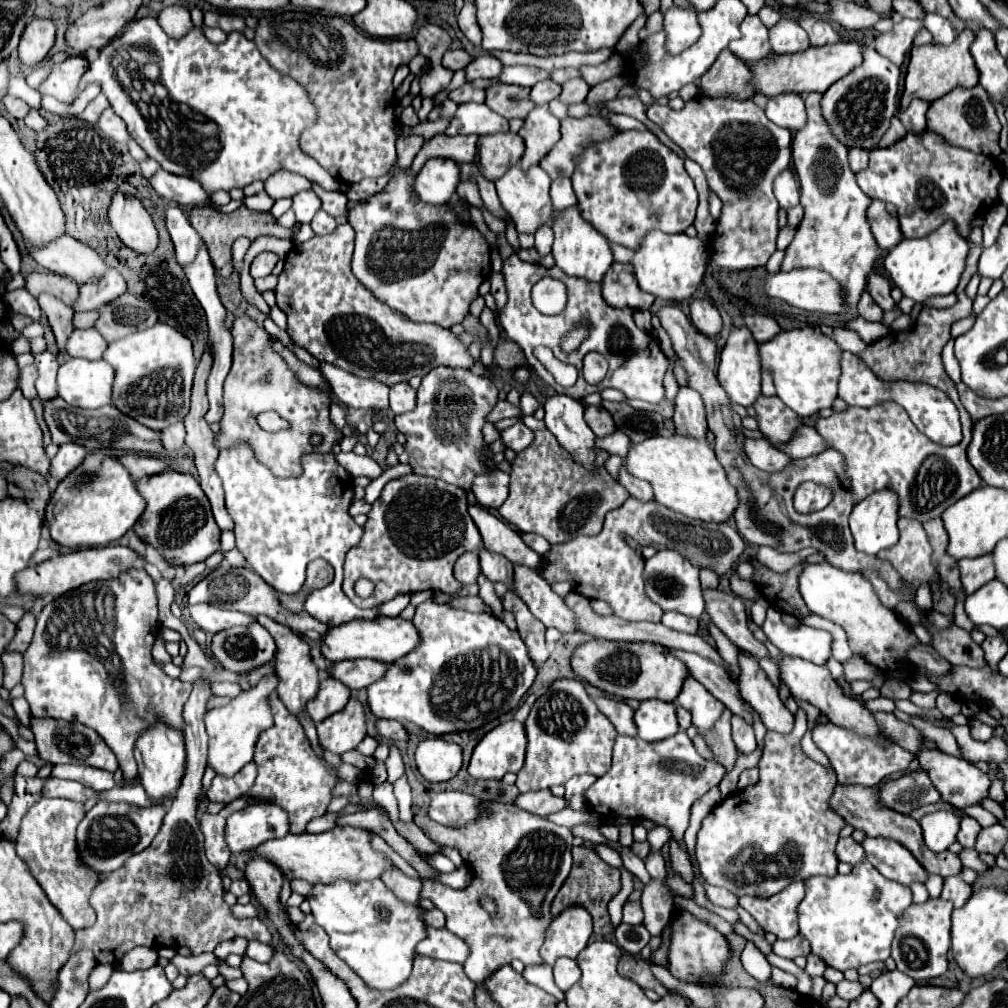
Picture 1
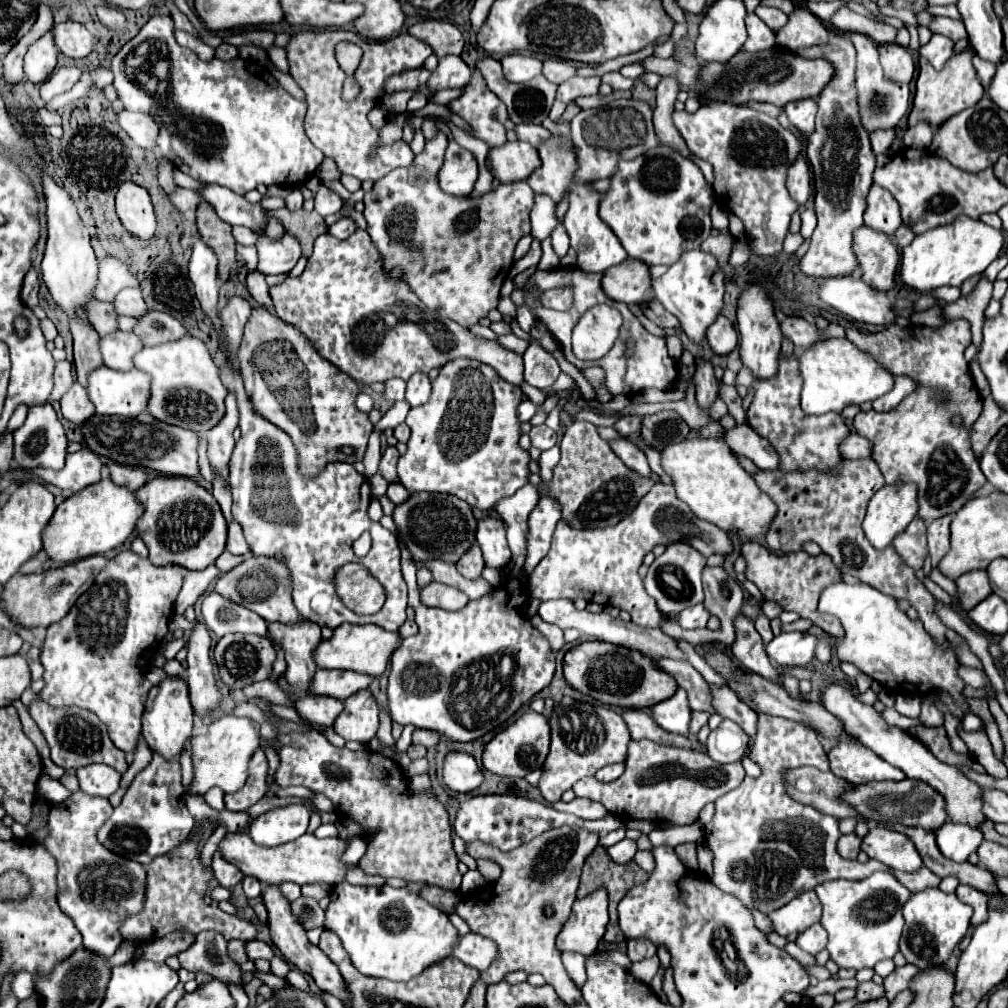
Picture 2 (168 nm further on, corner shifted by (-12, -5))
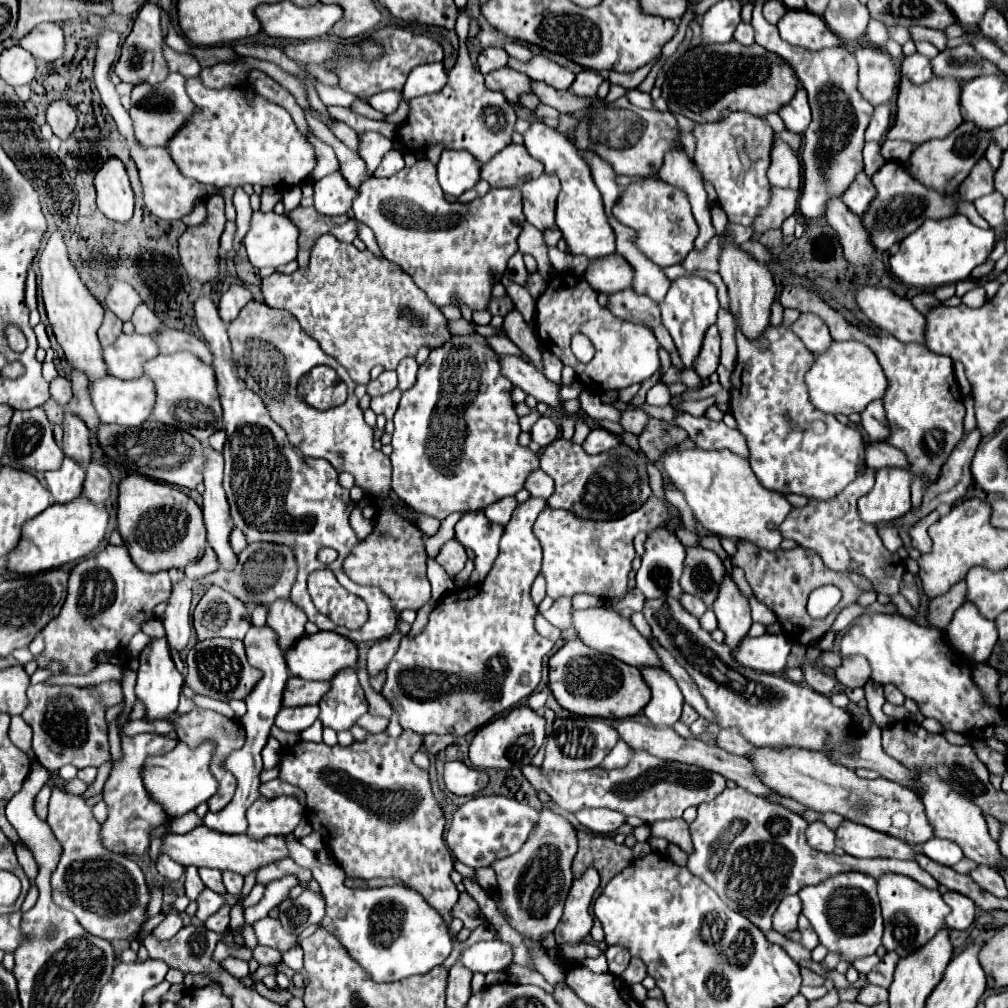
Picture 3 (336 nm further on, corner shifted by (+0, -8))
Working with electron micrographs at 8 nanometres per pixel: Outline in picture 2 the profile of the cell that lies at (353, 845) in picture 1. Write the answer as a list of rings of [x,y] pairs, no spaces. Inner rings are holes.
[[[226,834],[218,850],[222,858],[230,864],[236,864],[242,874],[254,876],[264,884],[282,884],[282,882],[296,882],[296,884],[312,884],[322,882],[328,886],[336,886],[344,880],[346,864],[340,862],[340,854],[346,850],[344,840],[340,838],[324,838],[318,840],[314,834],[304,834],[304,838],[296,838],[296,842],[288,842],[288,846],[274,846],[264,848],[252,842],[248,834]]]

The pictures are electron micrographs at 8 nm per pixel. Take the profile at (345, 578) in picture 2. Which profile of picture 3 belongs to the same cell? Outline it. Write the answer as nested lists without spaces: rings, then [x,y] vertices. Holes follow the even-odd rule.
[[[330,569],[312,571],[308,577],[308,591],[316,609],[322,615],[330,617],[336,625],[358,629],[366,623],[366,603],[360,597],[346,591]]]

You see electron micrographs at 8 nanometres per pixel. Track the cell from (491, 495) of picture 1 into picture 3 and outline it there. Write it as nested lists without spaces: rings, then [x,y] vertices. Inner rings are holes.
[[[504,497],[504,499],[496,501],[496,503],[492,503],[484,513],[486,513],[486,517],[488,517],[492,523],[506,527],[516,507],[518,507],[516,497]]]

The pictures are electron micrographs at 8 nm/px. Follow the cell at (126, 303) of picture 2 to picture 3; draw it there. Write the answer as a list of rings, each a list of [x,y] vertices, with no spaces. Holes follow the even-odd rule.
[[[144,303],[138,305],[138,307],[134,309],[130,321],[134,323],[136,333],[144,333],[144,335],[156,333],[156,329],[160,329],[160,325],[162,325],[162,323],[158,321],[158,317],[156,317]]]

